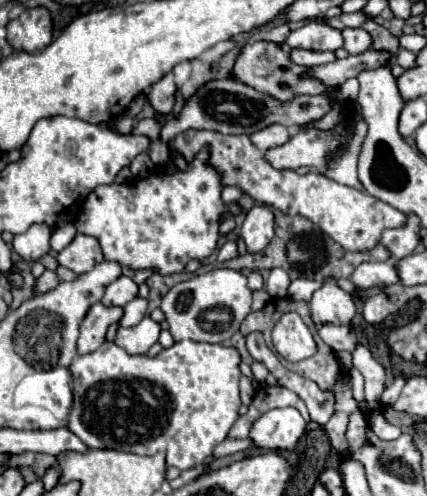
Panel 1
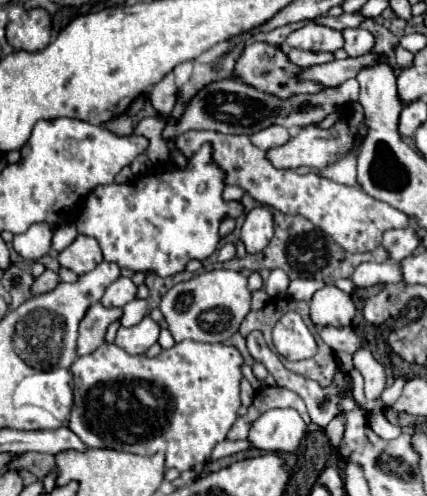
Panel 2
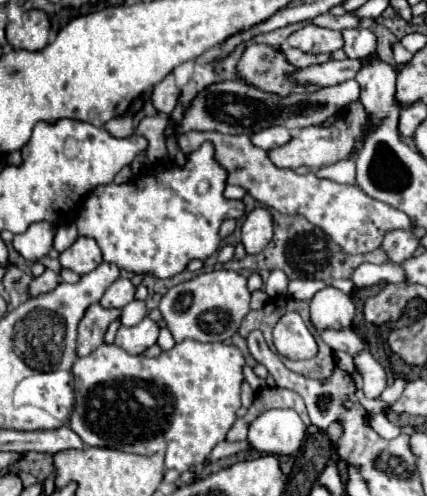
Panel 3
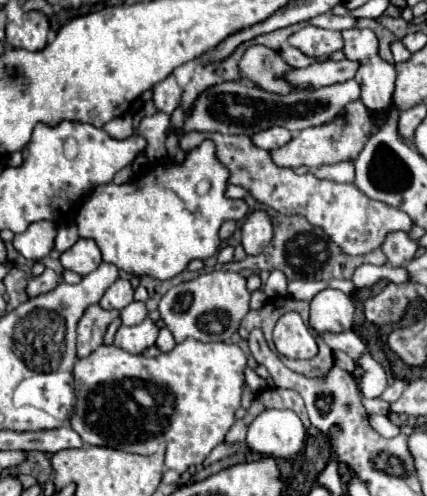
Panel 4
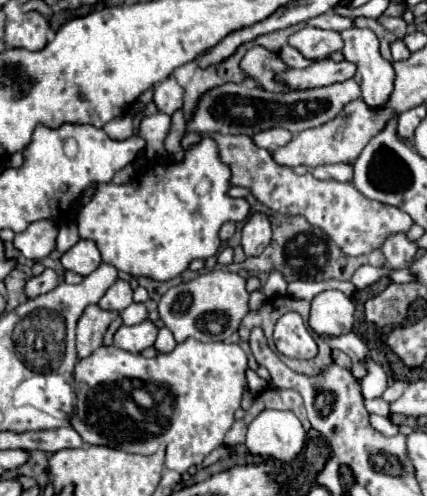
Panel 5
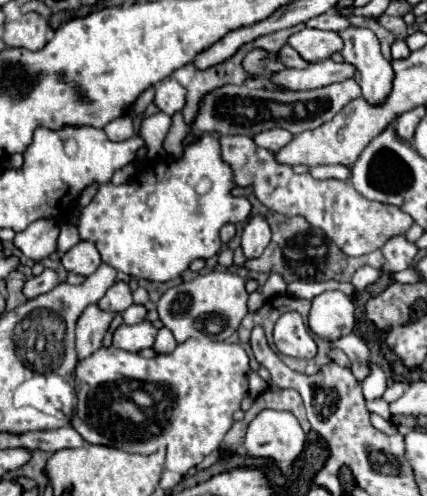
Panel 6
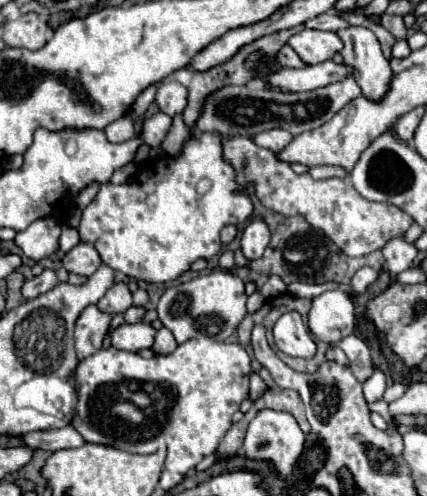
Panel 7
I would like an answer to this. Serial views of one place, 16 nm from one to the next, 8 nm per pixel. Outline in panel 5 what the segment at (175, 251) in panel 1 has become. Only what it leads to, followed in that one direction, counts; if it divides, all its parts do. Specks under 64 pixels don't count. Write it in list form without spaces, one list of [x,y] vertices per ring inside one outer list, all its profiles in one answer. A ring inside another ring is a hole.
[[[204,138],[196,148],[186,150],[186,156],[184,156],[182,162],[160,163],[158,166],[152,166],[150,172],[144,172],[138,180],[132,180],[132,182],[128,182],[128,184],[120,184],[120,186],[114,184],[114,182],[110,182],[110,184],[100,184],[100,186],[96,188],[94,196],[88,200],[88,204],[84,204],[82,210],[78,212],[78,220],[76,220],[78,232],[80,232],[80,238],[94,240],[96,246],[100,248],[102,260],[108,262],[108,264],[112,264],[112,266],[116,266],[118,270],[128,272],[128,274],[132,274],[132,276],[136,276],[136,278],[148,276],[148,278],[154,278],[154,280],[170,280],[170,278],[178,276],[180,272],[184,272],[192,260],[196,260],[196,258],[206,260],[206,258],[214,256],[214,254],[220,250],[222,242],[220,242],[220,238],[218,238],[218,230],[220,230],[220,226],[222,226],[224,222],[240,222],[240,220],[246,220],[246,216],[248,216],[248,212],[250,212],[248,202],[246,202],[244,198],[230,198],[230,196],[226,194],[226,192],[228,192],[228,186],[230,186],[230,168],[220,162],[216,142],[214,142],[212,138]]]

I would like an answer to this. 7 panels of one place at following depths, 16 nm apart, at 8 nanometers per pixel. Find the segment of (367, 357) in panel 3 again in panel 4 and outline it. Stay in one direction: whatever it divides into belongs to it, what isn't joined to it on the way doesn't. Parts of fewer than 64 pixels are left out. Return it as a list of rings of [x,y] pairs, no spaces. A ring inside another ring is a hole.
[[[364,352],[358,360],[356,360],[356,364],[362,368],[362,393],[366,398],[378,398],[380,394],[384,392],[387,388],[387,374],[370,356],[370,352]]]

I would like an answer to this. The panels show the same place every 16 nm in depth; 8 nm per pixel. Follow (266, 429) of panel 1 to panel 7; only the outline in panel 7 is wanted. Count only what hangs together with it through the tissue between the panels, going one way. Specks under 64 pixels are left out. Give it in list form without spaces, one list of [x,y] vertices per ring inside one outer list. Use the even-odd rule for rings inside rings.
[[[262,410],[262,412],[258,412],[258,416],[248,426],[246,440],[244,440],[244,452],[252,460],[272,462],[272,466],[278,470],[278,474],[286,478],[292,472],[298,456],[304,450],[304,440],[306,440],[306,436],[290,412]]]

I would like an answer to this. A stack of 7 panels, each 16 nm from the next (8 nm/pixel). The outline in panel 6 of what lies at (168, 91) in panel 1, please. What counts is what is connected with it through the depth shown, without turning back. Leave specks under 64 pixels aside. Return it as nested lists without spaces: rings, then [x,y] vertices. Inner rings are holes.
[[[170,76],[168,80],[162,80],[160,84],[154,86],[156,88],[156,96],[154,96],[154,104],[168,116],[172,116],[174,112],[182,110],[184,106],[184,94],[186,90]]]

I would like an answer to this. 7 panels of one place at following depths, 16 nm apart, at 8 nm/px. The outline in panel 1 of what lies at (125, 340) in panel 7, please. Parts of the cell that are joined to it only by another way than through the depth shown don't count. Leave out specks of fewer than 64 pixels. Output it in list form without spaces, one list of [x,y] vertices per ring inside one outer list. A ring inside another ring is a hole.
[[[144,316],[140,324],[132,328],[118,328],[116,344],[124,348],[128,354],[146,354],[150,346],[160,336],[160,324],[154,322],[150,316]]]

